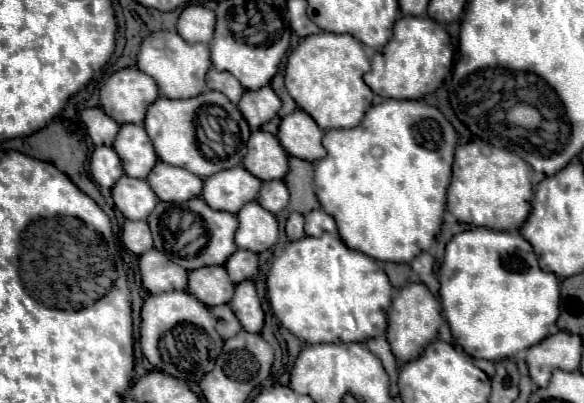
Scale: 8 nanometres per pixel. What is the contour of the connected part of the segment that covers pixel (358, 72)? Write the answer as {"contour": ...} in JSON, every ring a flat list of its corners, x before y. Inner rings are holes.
{"contour":[[318,32,310,34,288,56,286,64,286,90,296,100,298,108,308,112,322,130,328,128,352,128,364,118,364,112,372,104,374,92,362,80,370,70,370,60,364,52,364,44,350,34]]}

